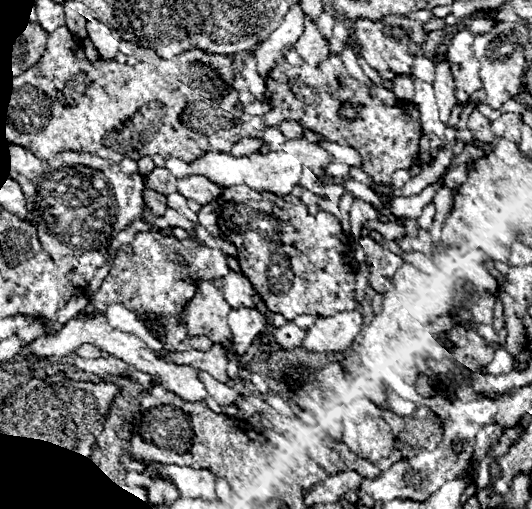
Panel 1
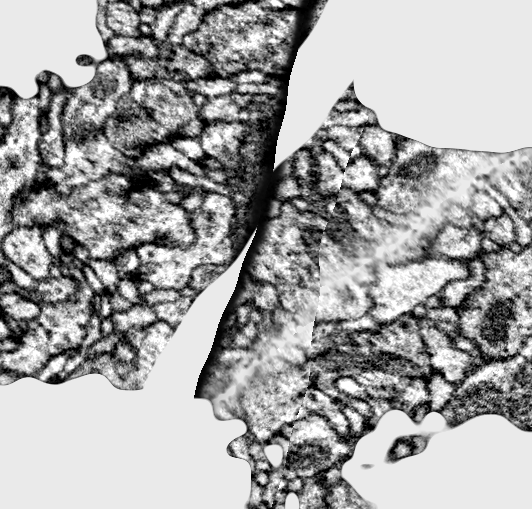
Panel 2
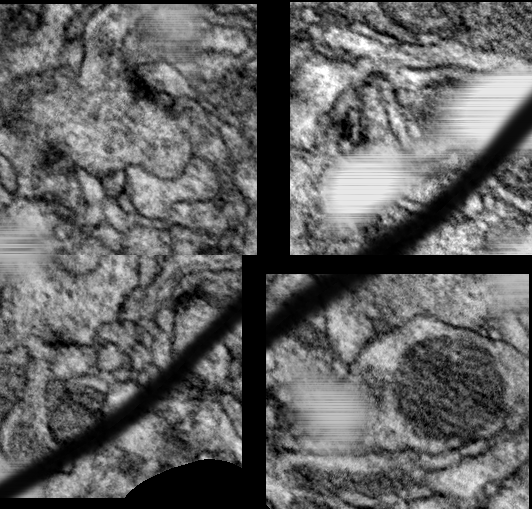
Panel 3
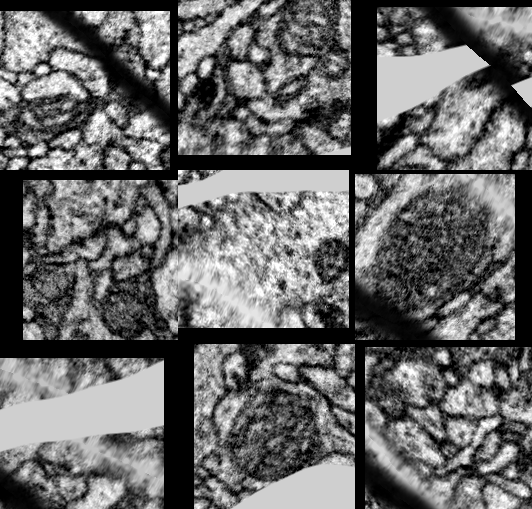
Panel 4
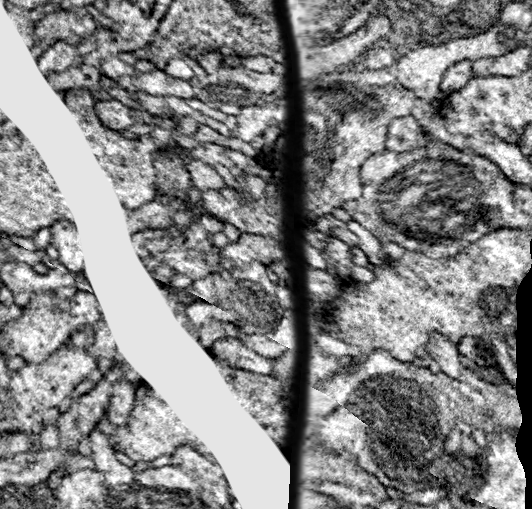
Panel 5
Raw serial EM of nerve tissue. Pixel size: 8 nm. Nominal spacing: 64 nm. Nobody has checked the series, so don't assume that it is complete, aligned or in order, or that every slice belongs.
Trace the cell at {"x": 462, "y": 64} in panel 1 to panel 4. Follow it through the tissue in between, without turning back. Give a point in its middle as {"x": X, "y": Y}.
{"x": 3, "y": 94}

